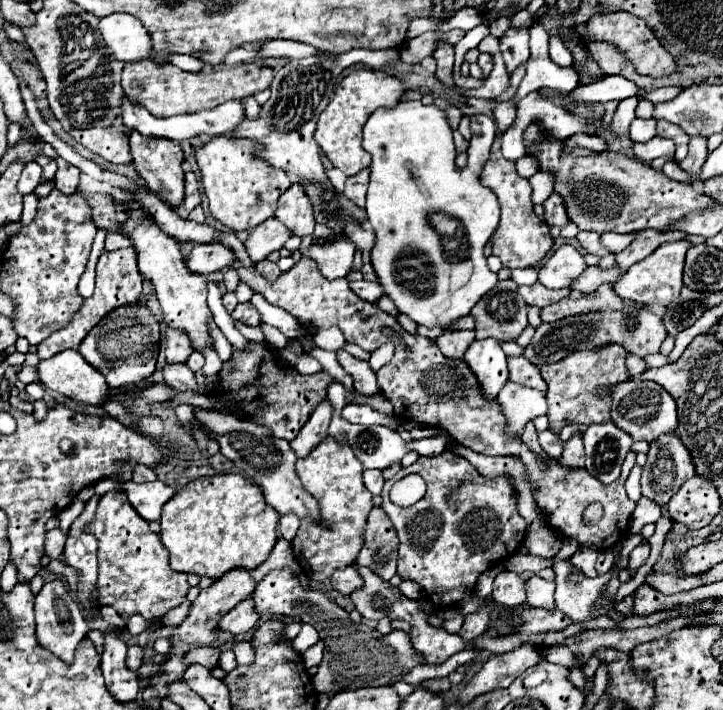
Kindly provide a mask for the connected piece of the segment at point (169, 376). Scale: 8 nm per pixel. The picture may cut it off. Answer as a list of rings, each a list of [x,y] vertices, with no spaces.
[[[167,364],[163,368],[165,384],[171,386],[175,392],[197,392],[199,384],[195,380],[195,374],[181,364]]]

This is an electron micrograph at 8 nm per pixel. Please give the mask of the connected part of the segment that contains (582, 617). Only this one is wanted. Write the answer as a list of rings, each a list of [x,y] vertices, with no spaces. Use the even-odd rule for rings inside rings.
[[[555,562],[553,570],[555,570],[555,582],[557,582],[555,606],[563,614],[567,614],[573,622],[583,624],[589,620],[589,610],[591,610],[593,602],[597,600],[601,588],[611,580],[616,565],[609,574],[603,574],[597,578],[587,578],[583,574],[575,574],[571,562]]]

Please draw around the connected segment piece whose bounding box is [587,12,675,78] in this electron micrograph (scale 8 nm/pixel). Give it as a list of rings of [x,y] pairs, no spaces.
[[[627,12],[595,14],[587,22],[587,36],[591,40],[605,40],[605,42],[615,44],[633,62],[633,66],[637,68],[639,74],[659,78],[659,76],[667,76],[667,74],[671,74],[675,70],[673,56],[669,56],[669,52],[661,46],[661,42],[657,42],[655,34],[647,28],[647,24],[641,18],[633,16],[633,14],[627,14]]]

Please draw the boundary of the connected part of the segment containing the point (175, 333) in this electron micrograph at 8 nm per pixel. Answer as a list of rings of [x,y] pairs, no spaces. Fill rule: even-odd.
[[[169,330],[165,332],[165,344],[167,344],[167,362],[181,362],[185,364],[187,358],[191,356],[193,348],[189,346],[189,338],[185,338],[185,334],[181,334],[181,330]]]

